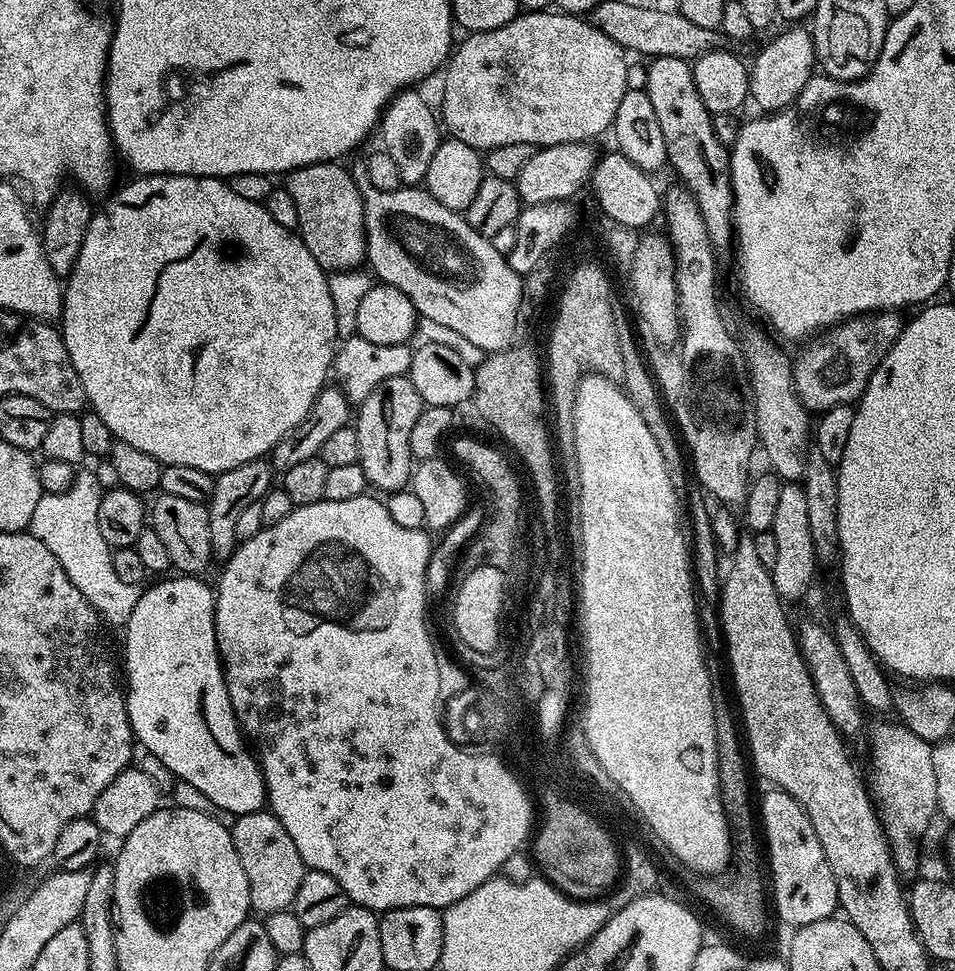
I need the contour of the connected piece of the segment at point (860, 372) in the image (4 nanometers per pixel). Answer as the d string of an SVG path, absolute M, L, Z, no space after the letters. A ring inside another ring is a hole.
M895 311L873 312L841 320L839 324L817 335L808 352L800 352L792 360L792 384L805 408L819 414L834 406L855 405L866 390L868 379L886 358L900 336L902 320Z

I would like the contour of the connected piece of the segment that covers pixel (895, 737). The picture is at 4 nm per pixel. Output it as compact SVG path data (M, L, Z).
M880 724L872 732L872 773L867 773L870 795L880 817L897 873L912 872L920 860L916 839L938 816L938 778L934 778L933 745L903 724Z

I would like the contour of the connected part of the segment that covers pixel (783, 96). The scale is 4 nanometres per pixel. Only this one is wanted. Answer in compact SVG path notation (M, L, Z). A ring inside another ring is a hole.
M788 26L781 36L776 36L760 53L756 56L756 61L750 64L750 79L748 81L748 91L751 103L756 103L764 114L780 114L788 108L804 92L804 87L808 84L808 79L812 76L812 67L817 67L816 47L812 41L811 31L804 26Z

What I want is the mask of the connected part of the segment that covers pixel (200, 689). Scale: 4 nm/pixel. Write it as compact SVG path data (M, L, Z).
M172 574L157 580L160 580L157 584L149 583L143 589L123 629L124 672L128 675L126 703L132 735L139 747L141 744L162 767L169 768L194 791L201 792L214 807L232 812L233 817L261 811L266 804L264 775L260 772L253 749L246 743L230 702L224 665L220 663L220 651L216 645L216 597L213 589L207 588L200 578L192 574Z

